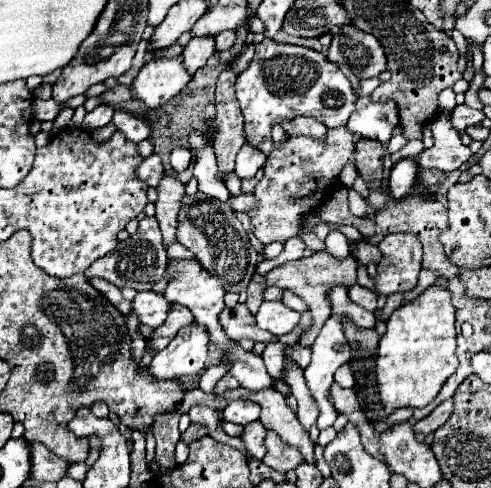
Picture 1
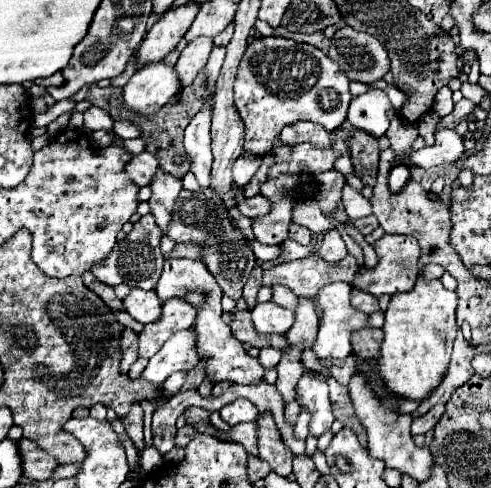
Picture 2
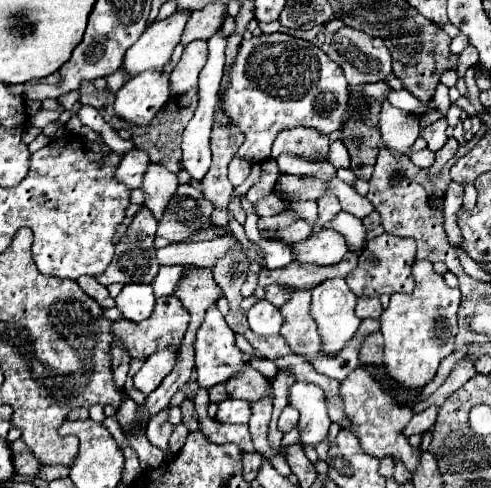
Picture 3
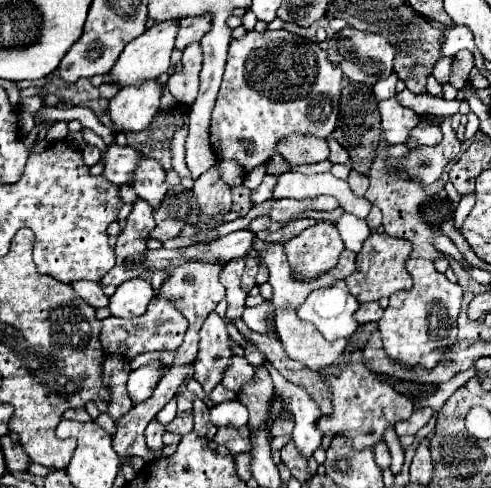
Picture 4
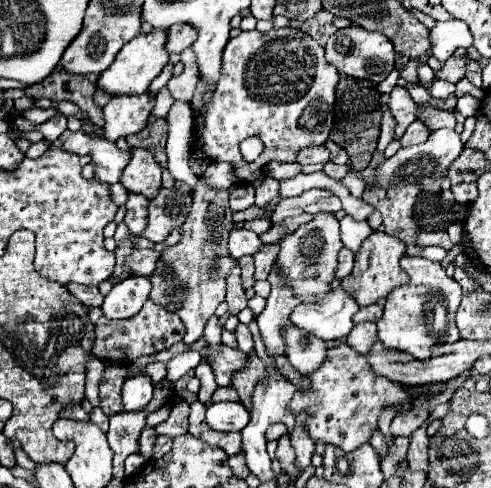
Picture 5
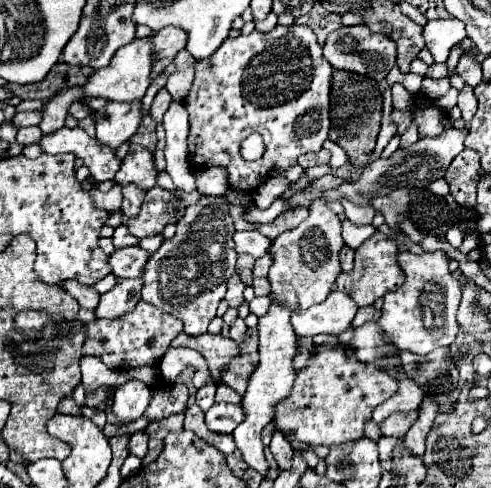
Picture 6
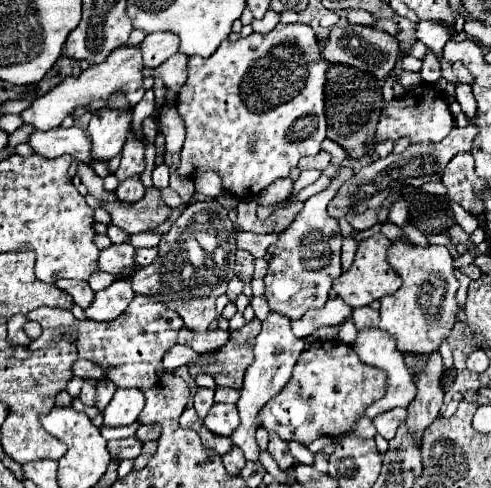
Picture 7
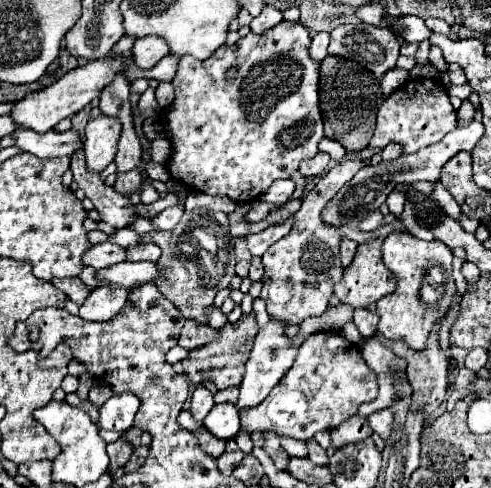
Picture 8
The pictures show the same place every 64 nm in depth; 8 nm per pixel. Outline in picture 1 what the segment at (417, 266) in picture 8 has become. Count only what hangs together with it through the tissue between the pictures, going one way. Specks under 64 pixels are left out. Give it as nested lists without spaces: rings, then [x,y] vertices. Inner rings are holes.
[[[430,286],[422,296],[394,310],[386,326],[388,330],[380,338],[376,362],[382,408],[386,414],[394,414],[398,408],[424,408],[458,368],[452,296],[446,288]]]

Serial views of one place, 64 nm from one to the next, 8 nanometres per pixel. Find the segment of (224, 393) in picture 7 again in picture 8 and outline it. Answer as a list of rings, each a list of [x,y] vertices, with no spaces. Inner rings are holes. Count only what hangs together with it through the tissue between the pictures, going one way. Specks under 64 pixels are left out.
[[[224,388],[224,390],[218,390],[214,394],[214,402],[220,404],[220,402],[230,402],[230,404],[236,404],[236,396],[238,396],[238,388]]]

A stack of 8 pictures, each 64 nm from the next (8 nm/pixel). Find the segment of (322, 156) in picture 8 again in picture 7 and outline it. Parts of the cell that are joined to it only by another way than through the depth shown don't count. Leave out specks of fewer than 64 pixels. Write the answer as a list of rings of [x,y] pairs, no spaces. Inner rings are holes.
[[[320,150],[316,156],[300,158],[298,168],[300,168],[300,170],[306,170],[306,168],[318,168],[318,170],[324,170],[328,164],[330,164],[330,156],[328,156],[328,152]]]

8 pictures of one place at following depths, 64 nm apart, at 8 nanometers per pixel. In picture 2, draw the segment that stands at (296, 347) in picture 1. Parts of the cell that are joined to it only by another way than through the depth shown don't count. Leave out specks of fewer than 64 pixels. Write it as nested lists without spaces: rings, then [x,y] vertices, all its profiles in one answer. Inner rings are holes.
[[[305,350],[301,354],[304,367],[311,370],[321,370],[321,359],[317,358],[312,350]]]

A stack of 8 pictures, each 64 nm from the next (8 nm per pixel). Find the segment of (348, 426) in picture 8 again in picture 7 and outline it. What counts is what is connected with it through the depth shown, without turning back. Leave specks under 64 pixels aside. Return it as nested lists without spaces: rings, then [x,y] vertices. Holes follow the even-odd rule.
[[[362,416],[358,422],[356,422],[356,426],[354,426],[354,430],[352,430],[352,434],[348,434],[348,436],[360,436],[360,438],[374,438],[378,432],[376,432],[376,428],[374,428],[374,424],[372,424],[372,420],[368,418],[368,416]]]

